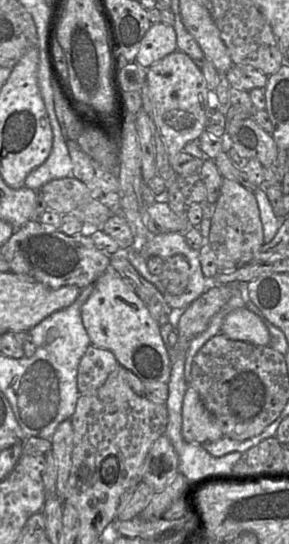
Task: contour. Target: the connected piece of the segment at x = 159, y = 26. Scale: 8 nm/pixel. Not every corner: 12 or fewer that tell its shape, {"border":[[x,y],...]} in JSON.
{"border":[[151,25],[136,62],[147,69],[176,50],[174,27]]}

